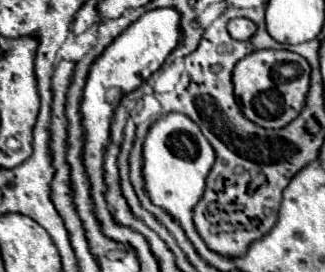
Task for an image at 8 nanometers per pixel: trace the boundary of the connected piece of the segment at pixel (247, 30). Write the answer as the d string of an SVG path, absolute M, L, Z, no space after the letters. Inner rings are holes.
M231 19L231 21L227 23L227 31L229 31L229 35L231 35L233 39L237 39L237 41L245 41L245 39L249 39L249 37L253 35L255 29L257 29L255 23L249 21L249 19Z

